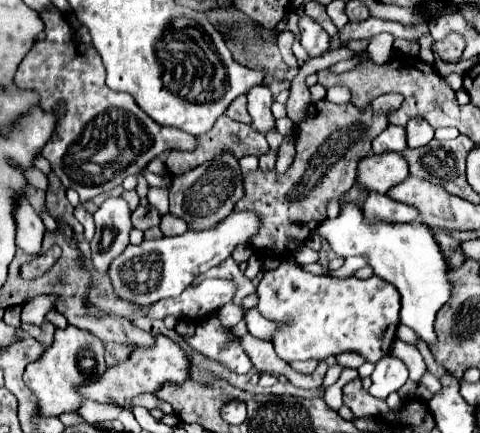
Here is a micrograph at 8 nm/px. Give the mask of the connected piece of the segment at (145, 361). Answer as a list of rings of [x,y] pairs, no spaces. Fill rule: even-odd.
[[[159,335],[153,347],[135,349],[131,357],[115,367],[109,367],[95,383],[81,387],[81,393],[97,403],[111,403],[115,401],[119,407],[129,407],[129,401],[139,393],[155,393],[163,383],[183,383],[189,375],[189,359],[179,343],[171,341],[165,335]]]

